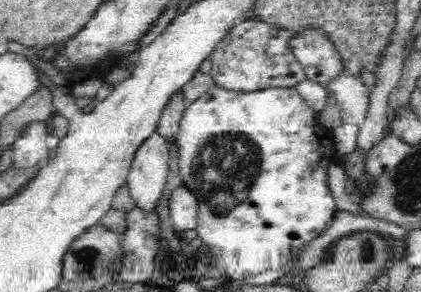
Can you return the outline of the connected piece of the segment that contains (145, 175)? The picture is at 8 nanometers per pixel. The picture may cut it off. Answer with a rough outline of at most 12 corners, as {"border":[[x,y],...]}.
{"border":[[152,135],[125,187],[132,207],[156,216],[168,177],[169,146]]}

